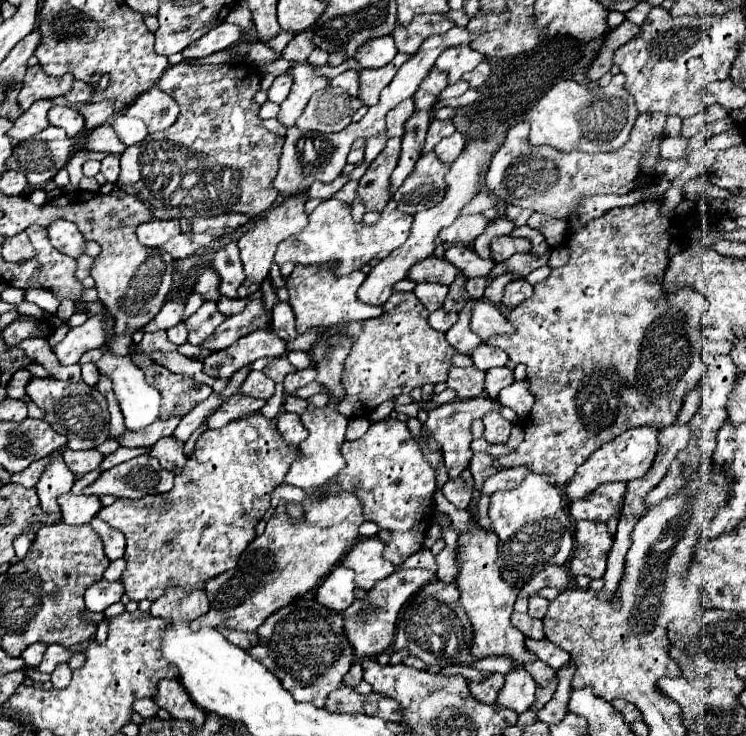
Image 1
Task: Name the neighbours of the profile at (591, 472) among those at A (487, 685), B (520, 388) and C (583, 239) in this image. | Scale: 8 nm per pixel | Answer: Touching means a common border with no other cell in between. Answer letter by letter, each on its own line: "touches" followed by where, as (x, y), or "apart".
A: apart
B: apart
C: touches (610, 442)

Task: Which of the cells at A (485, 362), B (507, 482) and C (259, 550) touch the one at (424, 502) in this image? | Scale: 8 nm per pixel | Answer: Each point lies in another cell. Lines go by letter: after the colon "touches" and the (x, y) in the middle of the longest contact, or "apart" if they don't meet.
A: apart
B: apart
C: touches (341, 493)

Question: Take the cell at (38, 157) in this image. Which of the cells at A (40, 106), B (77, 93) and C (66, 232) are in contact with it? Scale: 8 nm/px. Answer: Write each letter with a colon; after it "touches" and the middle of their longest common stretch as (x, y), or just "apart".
A: touches (35, 134)
B: apart
C: apart

